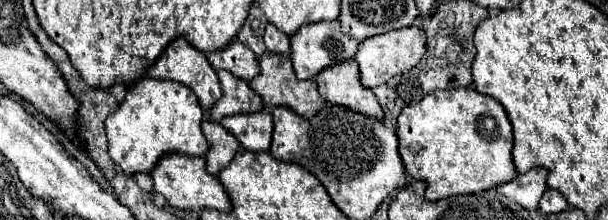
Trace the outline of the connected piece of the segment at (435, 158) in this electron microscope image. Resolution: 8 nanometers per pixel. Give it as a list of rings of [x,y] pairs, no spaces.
[[[473,87],[435,91],[417,105],[405,107],[397,117],[397,137],[407,173],[427,181],[427,201],[487,191],[517,175],[511,159],[513,133],[507,113],[499,101],[477,93]]]

